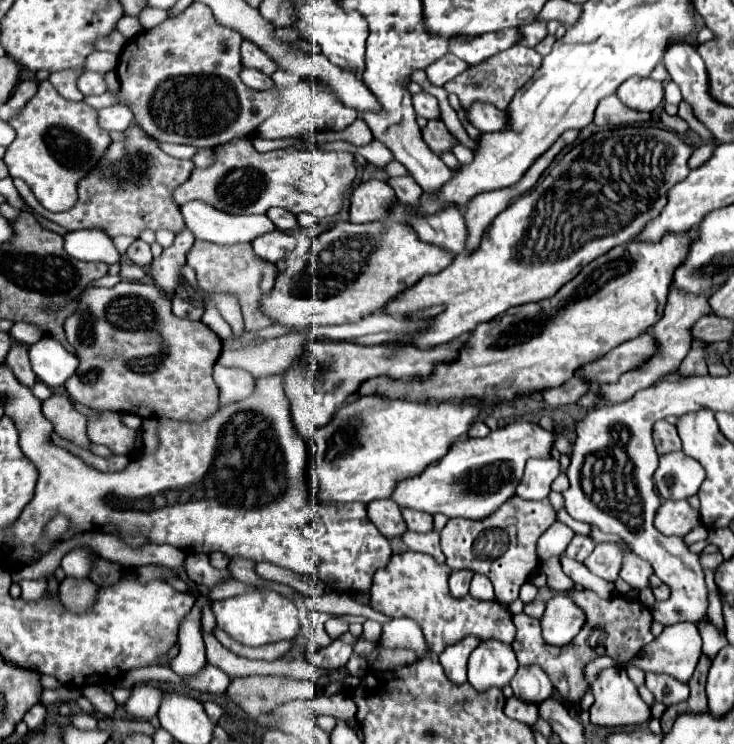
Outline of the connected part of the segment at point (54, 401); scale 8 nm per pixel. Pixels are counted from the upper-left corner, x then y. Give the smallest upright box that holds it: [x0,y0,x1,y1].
[43,394,91,450]

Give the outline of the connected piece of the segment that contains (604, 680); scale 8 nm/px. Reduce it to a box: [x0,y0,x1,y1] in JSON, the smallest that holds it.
[589,668,651,728]

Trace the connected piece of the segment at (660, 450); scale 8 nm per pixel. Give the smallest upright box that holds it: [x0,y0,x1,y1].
[653,420,681,456]

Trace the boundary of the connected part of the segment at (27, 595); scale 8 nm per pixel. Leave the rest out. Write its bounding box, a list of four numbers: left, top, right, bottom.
[19,582,47,602]

